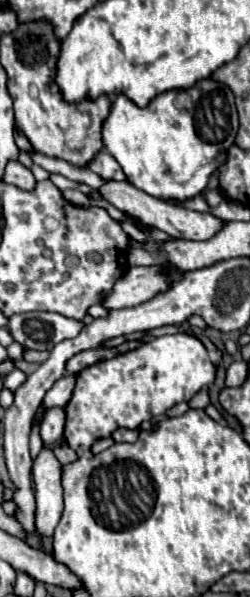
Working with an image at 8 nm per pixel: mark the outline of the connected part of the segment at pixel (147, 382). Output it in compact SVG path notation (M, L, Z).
M189 334L159 336L153 342L137 346L135 350L117 354L109 360L99 360L93 366L87 366L85 370L81 370L77 374L71 400L65 406L63 438L79 456L87 456L87 454L91 454L91 446L99 438L111 438L111 434L117 428L139 430L143 422L149 422L155 416L165 414L175 404L189 402L201 388L213 384L215 372L217 370L215 370L213 362L209 360L205 346L195 336L189 336Z

